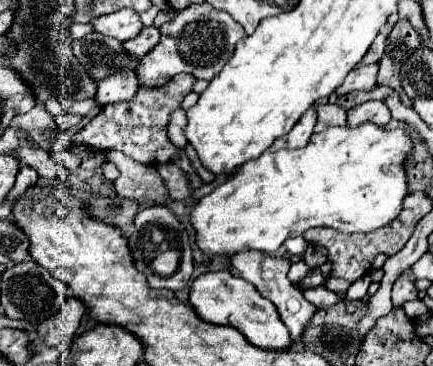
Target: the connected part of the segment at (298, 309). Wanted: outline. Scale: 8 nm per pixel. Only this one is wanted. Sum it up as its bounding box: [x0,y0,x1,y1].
[230,252,316,342]

